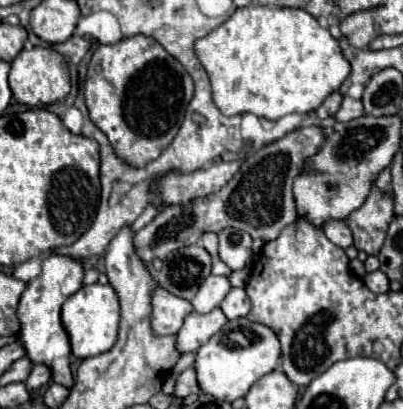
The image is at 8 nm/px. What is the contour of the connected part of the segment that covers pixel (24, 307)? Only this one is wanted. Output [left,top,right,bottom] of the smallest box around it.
[18,254,84,390]

